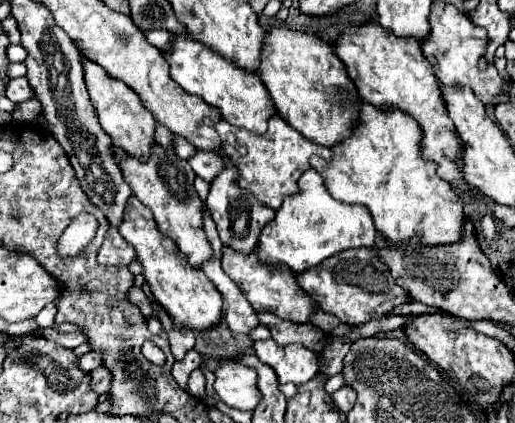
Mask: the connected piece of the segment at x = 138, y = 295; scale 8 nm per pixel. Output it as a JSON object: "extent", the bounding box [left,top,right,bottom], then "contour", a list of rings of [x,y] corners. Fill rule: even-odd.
{"extent":[127,286,153,319],"contour":[[[133,286],[127,293],[127,298],[130,302],[137,305],[146,319],[152,317],[153,309],[147,300],[146,295],[140,287]]]}

